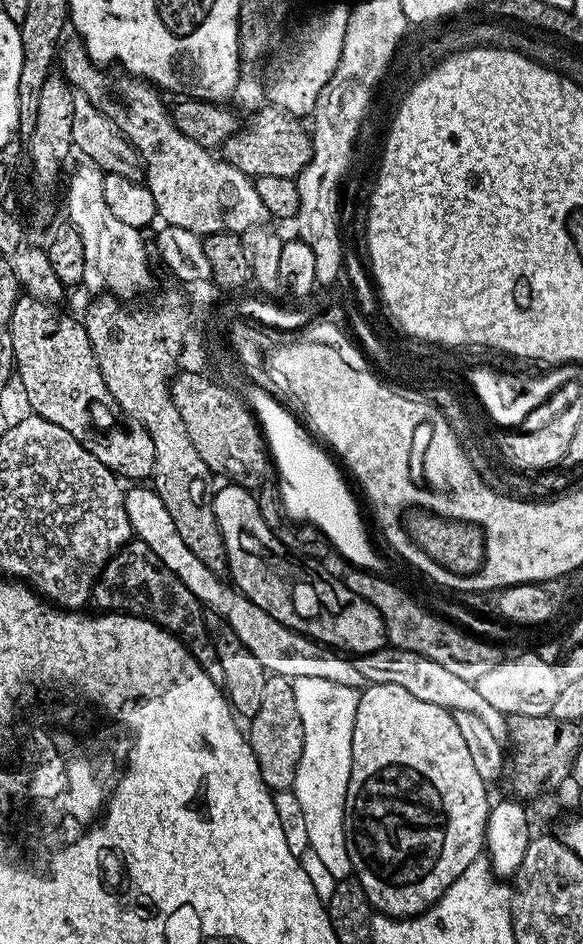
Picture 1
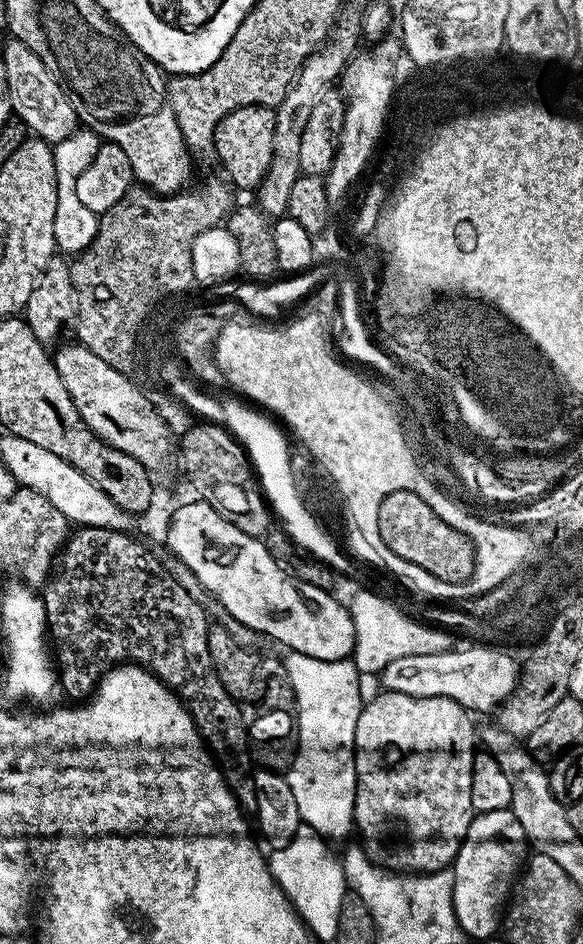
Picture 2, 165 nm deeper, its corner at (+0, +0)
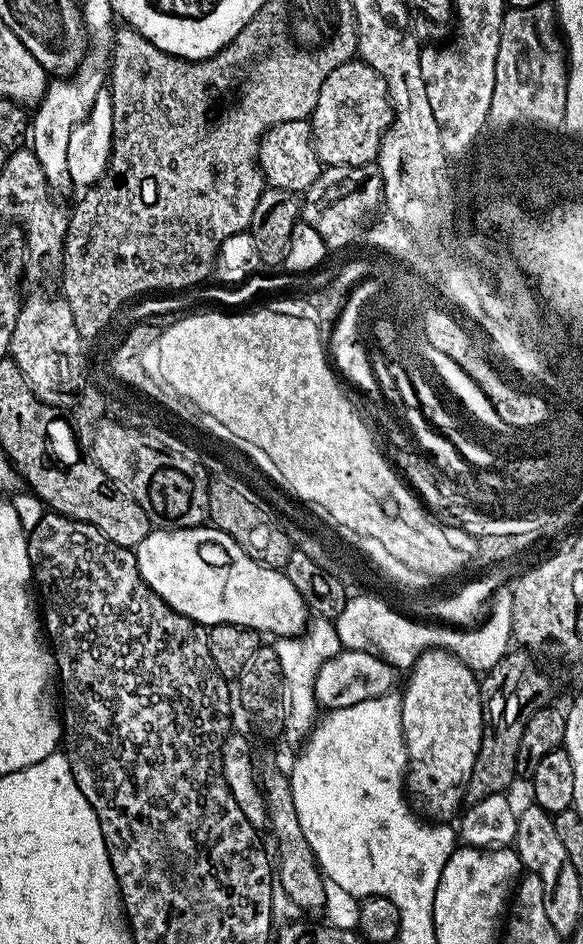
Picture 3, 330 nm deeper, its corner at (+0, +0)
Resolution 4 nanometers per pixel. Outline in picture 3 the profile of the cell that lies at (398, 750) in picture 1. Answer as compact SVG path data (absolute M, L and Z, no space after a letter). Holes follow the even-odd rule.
M430 648L421 654L412 665L410 675L412 677L409 678L404 692L402 691L400 701L404 745L410 761L410 784L411 787L412 784L416 787L417 794L424 799L424 808L429 812L429 817L455 817L464 800L464 790L470 782L470 774L474 770L480 739L484 733L482 684L477 673L473 672L470 666L466 666L466 662L457 658L453 652L446 652L442 648Z

